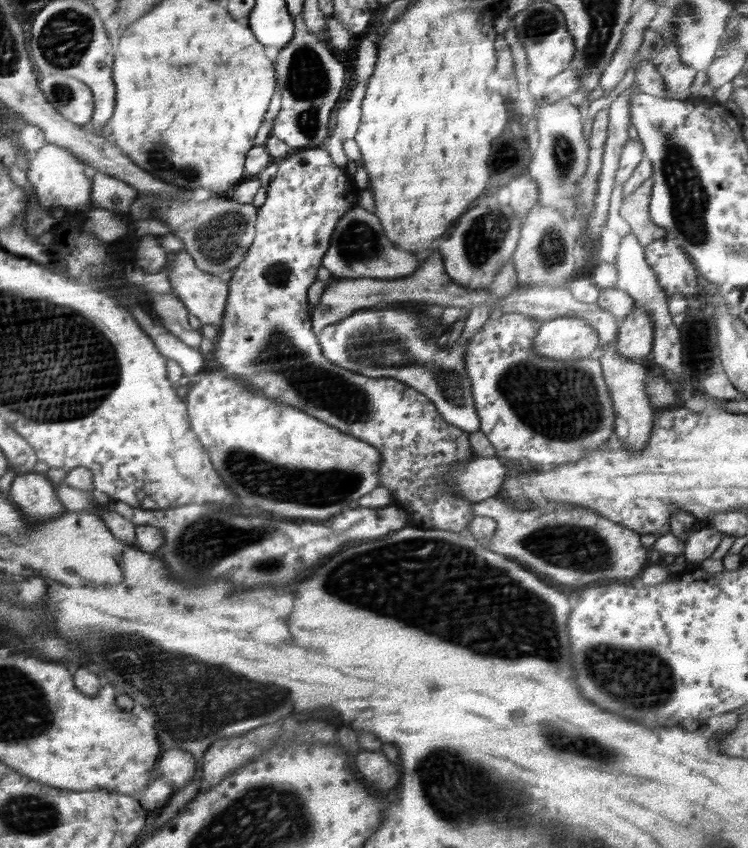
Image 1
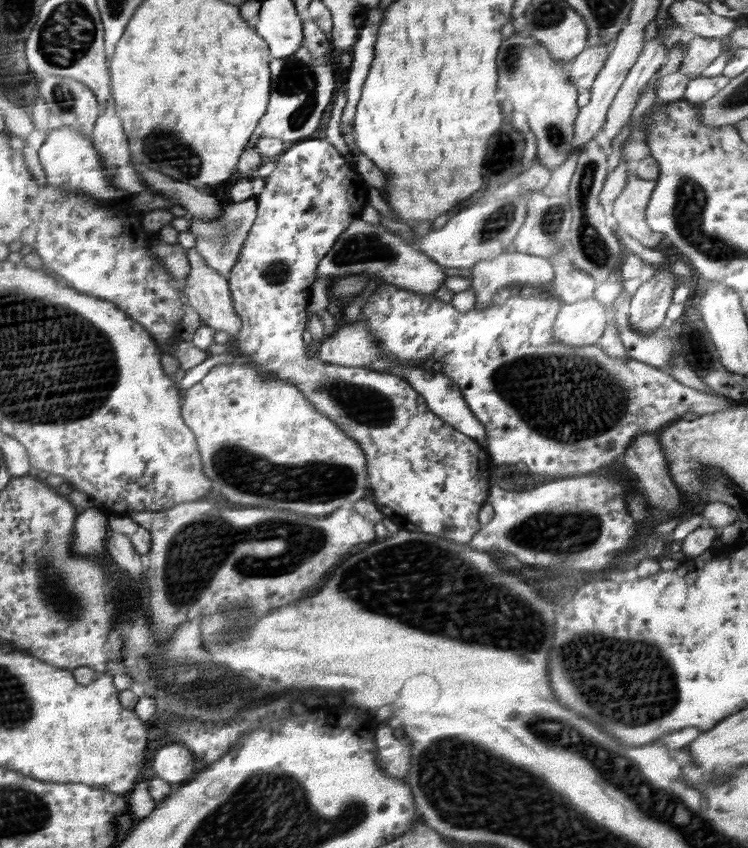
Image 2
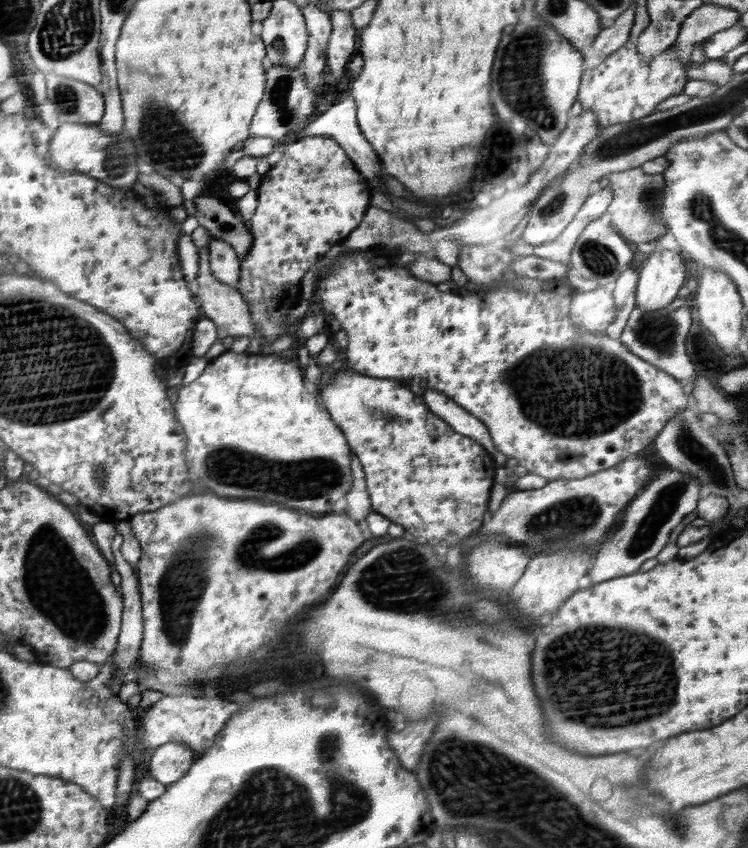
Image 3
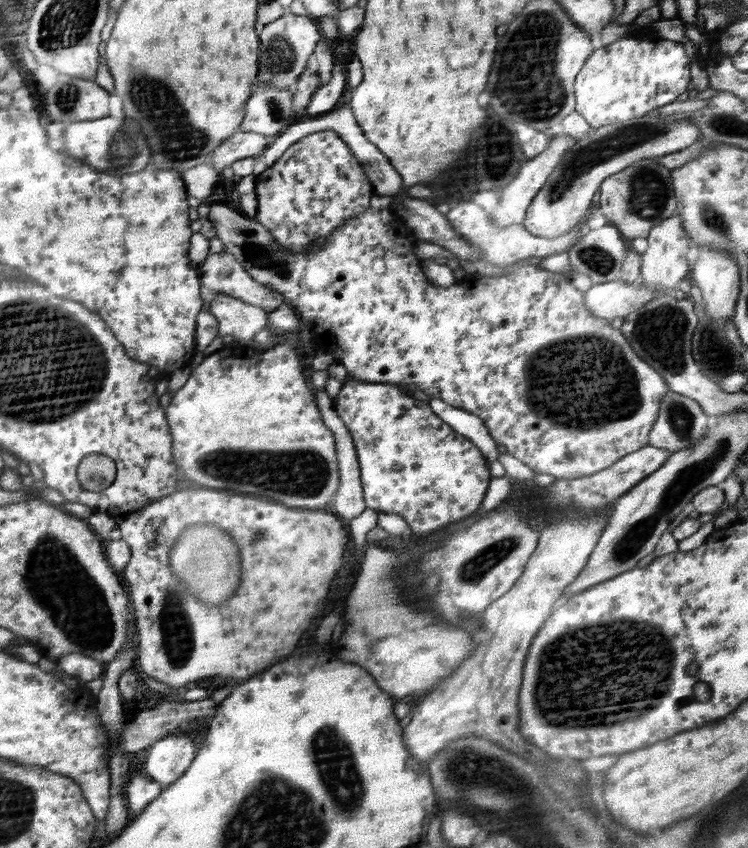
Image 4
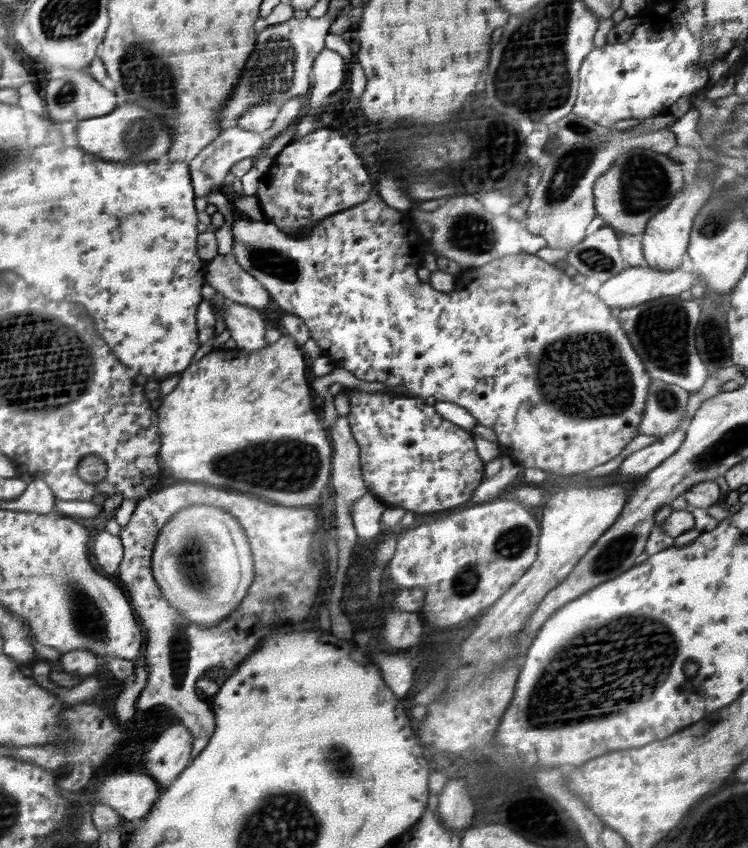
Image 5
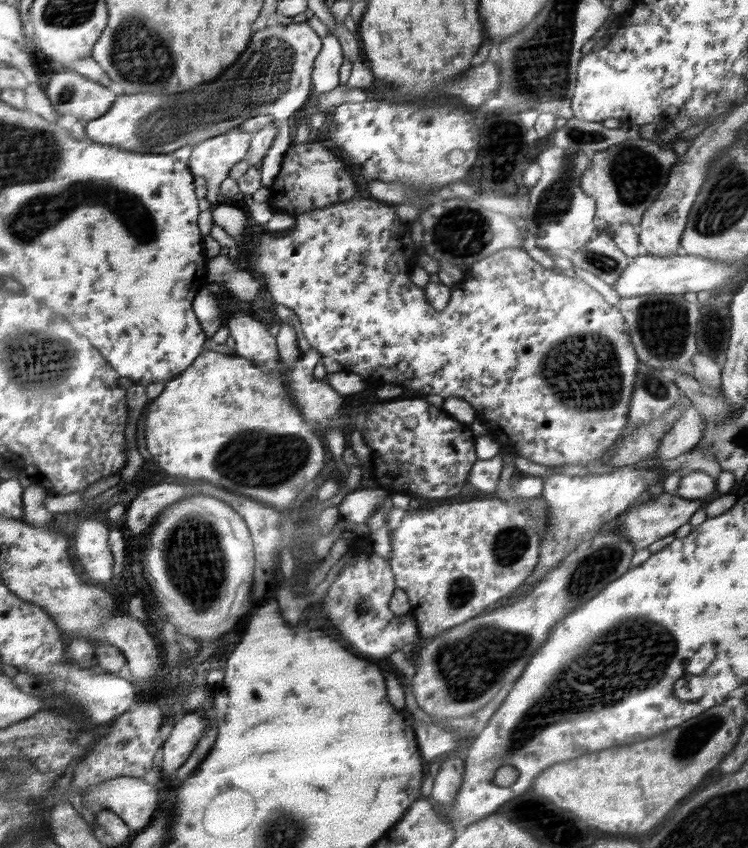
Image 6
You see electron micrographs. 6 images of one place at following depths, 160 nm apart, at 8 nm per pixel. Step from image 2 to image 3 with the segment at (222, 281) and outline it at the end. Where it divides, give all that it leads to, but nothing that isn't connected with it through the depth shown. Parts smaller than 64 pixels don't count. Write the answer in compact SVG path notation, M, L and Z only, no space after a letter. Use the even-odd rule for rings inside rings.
M209 246L201 248L200 256L201 271L199 272L200 276L197 278L199 281L199 291L196 295L201 303L203 316L211 318L216 322L219 329L218 343L216 343L207 356L209 362L212 362L229 351L224 346L224 338L254 336L258 332L258 326L253 323L252 310L249 308L248 301L245 300L242 293L235 286L224 284L221 280L218 280L218 277L214 274L211 264L211 248Z

